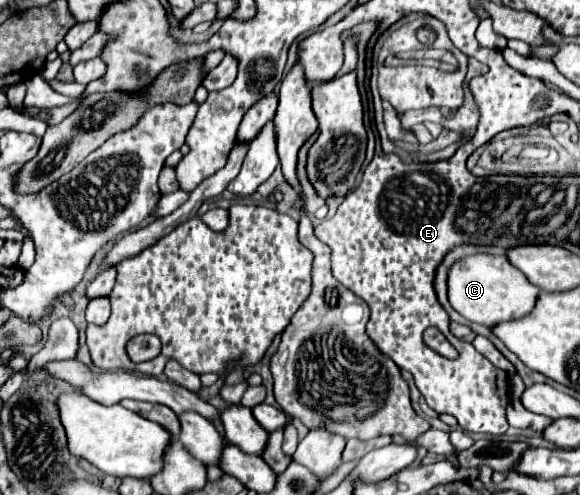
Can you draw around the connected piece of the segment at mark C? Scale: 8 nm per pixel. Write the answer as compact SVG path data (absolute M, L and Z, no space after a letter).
M470 255L456 261L448 273L448 299L450 305L468 321L486 327L496 327L504 321L526 317L538 299L538 287L518 271L506 255Z

